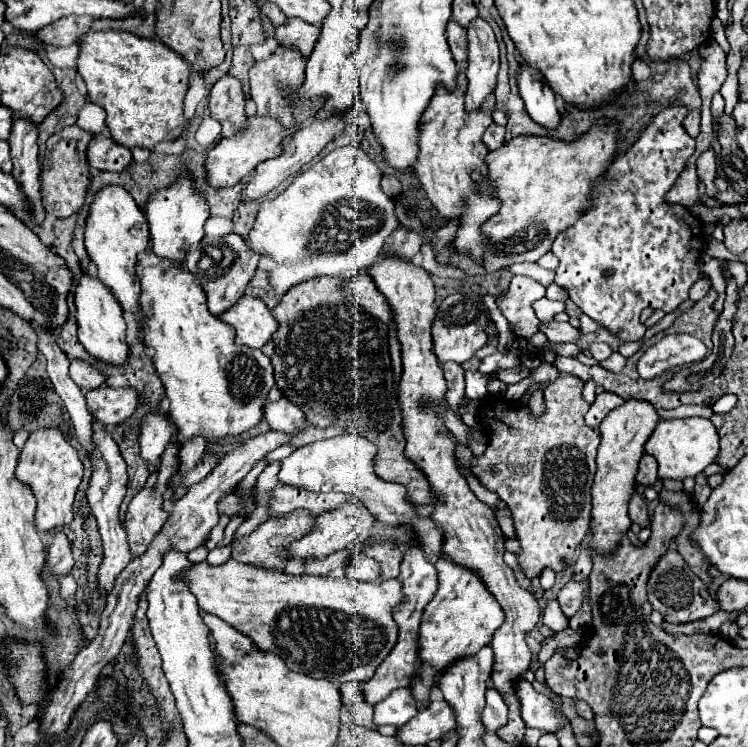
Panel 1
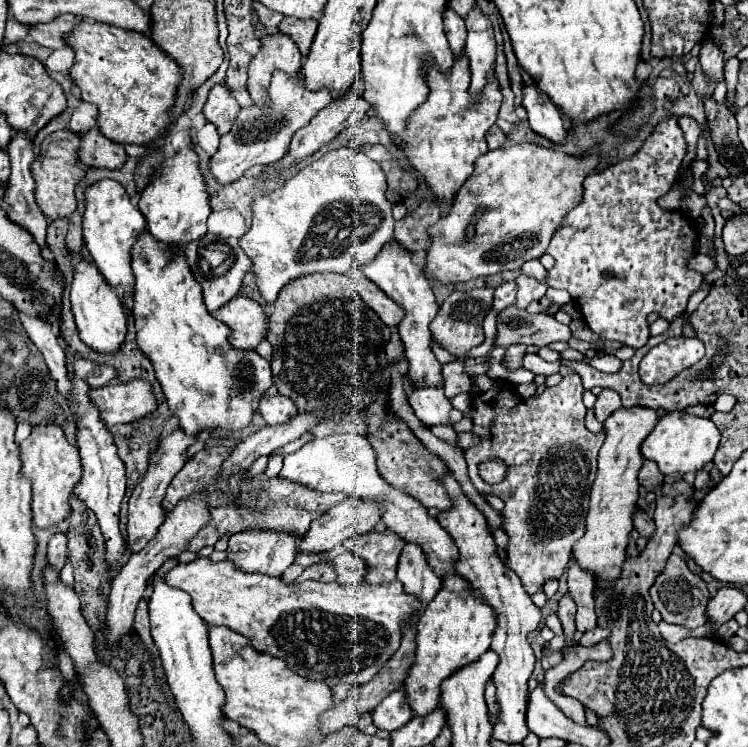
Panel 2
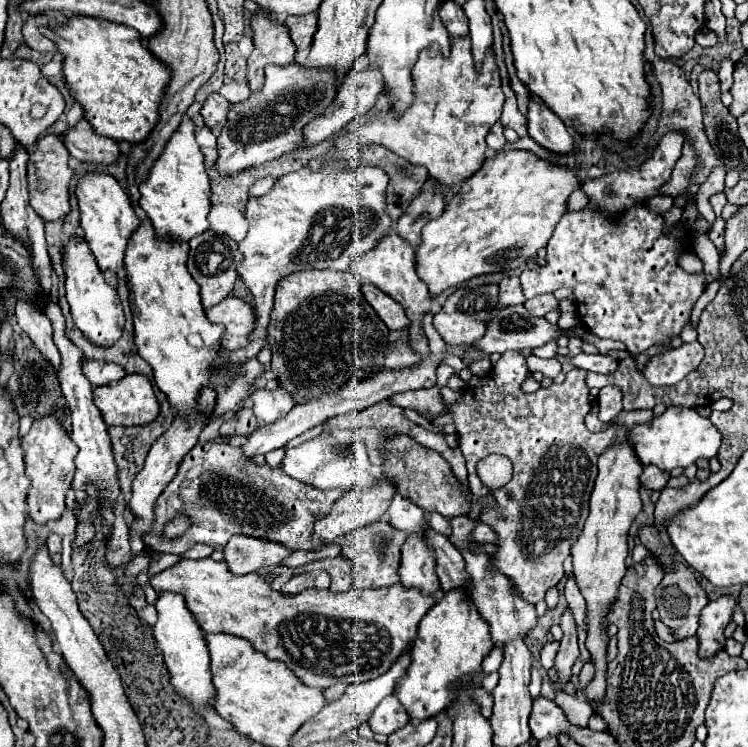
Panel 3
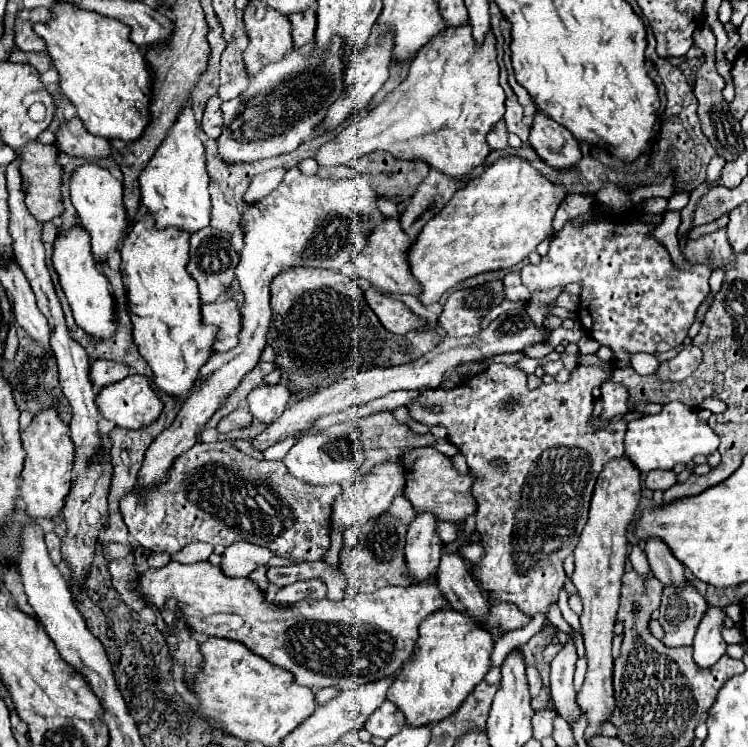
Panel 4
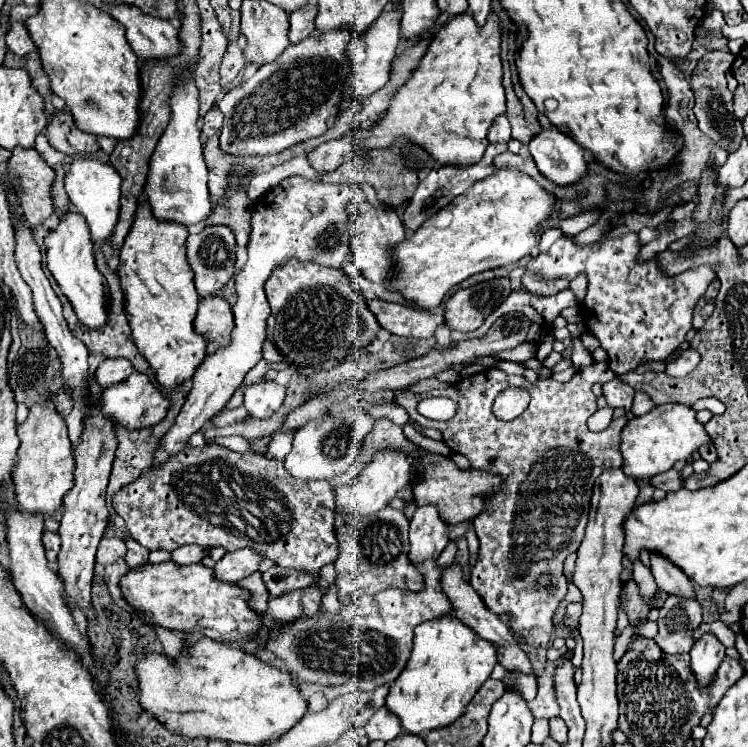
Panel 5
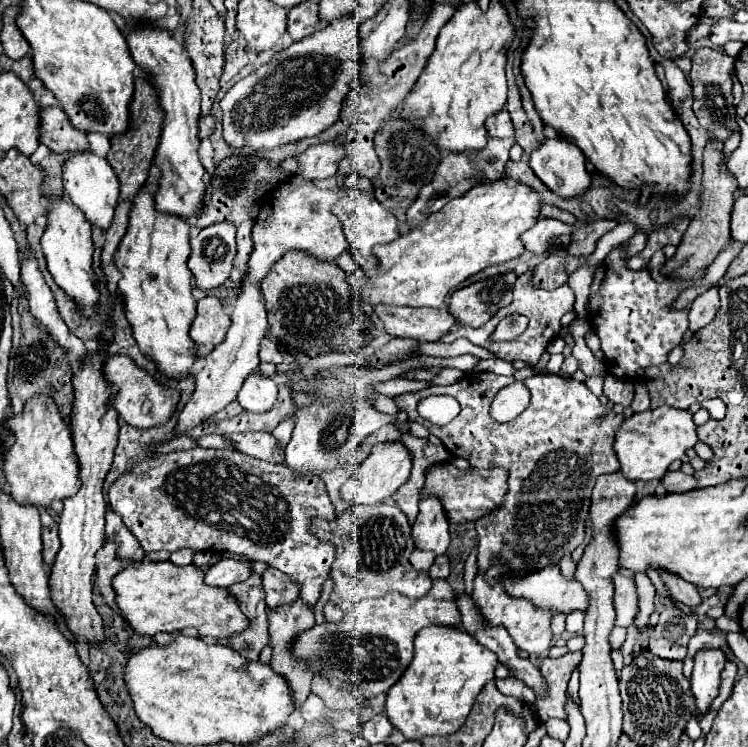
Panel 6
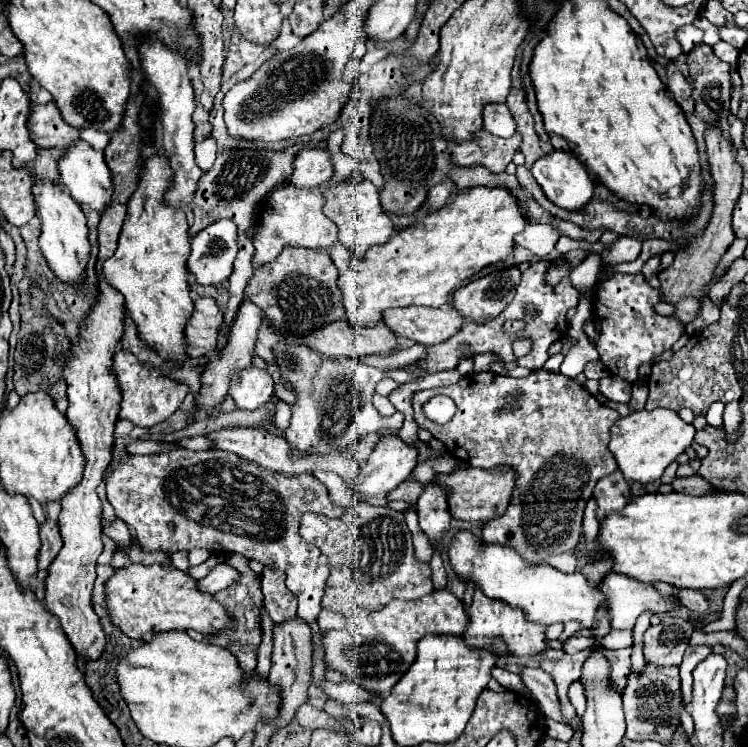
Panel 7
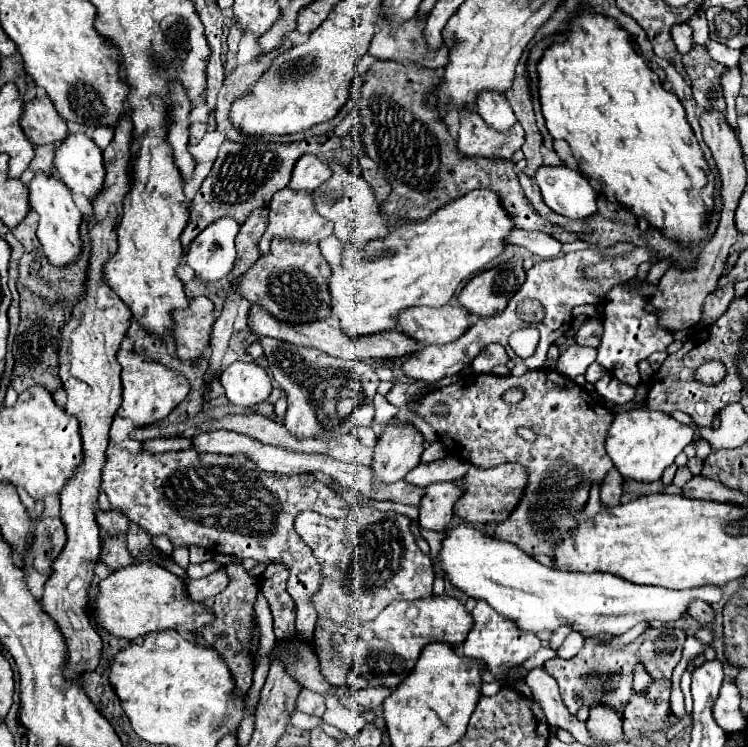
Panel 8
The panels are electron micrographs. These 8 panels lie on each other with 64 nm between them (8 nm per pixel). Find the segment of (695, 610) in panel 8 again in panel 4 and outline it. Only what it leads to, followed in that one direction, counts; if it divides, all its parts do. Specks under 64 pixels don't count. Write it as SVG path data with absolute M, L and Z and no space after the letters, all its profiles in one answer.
M648 538L644 550L654 576L662 584L680 586L684 582L684 566L672 556L672 550L668 548L668 544L664 544L660 538Z

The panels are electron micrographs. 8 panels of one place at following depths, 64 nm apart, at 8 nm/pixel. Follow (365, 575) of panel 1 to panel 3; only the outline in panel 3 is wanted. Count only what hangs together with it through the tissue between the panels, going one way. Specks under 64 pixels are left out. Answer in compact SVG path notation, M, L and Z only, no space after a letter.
M338 554L336 558L324 558L312 564L306 564L302 568L292 570L294 574L302 574L302 572L310 572L310 570L326 570L332 576L330 588L334 592L338 590L348 590L352 586L352 564L348 564L348 558L344 554Z

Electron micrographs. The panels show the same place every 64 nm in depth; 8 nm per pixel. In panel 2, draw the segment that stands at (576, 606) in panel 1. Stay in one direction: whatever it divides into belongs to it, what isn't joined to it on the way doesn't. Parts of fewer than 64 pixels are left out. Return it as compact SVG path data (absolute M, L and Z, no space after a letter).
M566 592L560 602L558 602L558 616L560 616L560 622L562 622L562 628L564 628L564 634L568 636L568 640L572 638L572 634L576 632L574 628L574 614L576 614L576 602L574 598L570 596L570 592Z

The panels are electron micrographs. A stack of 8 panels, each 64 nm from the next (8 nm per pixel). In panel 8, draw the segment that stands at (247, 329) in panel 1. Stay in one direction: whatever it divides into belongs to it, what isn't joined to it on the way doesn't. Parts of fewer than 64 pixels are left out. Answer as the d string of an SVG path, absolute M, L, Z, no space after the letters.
M206 296L192 298L186 310L174 312L174 342L178 358L194 360L202 356L202 352L210 346L214 320L214 304Z

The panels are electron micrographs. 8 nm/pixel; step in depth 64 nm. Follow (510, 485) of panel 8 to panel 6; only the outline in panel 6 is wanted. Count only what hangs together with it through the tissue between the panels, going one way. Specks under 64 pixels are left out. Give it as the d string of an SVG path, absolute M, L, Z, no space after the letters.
M438 462L426 470L426 484L422 486L422 498L428 498L428 496L438 498L442 502L442 508L446 510L450 524L476 522L478 518L486 516L488 512L500 506L504 494L508 492L506 480L508 480L508 472L502 468L458 470L450 462Z

